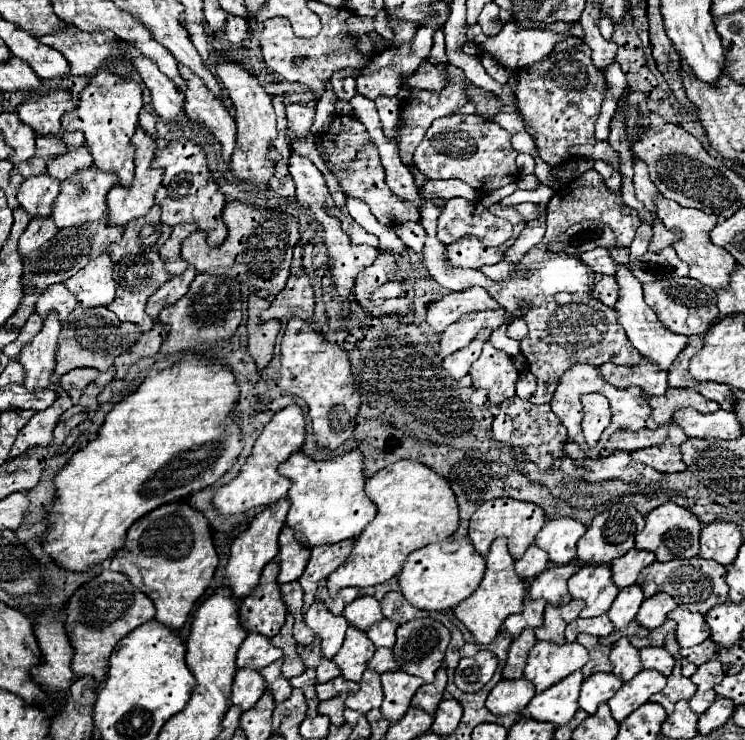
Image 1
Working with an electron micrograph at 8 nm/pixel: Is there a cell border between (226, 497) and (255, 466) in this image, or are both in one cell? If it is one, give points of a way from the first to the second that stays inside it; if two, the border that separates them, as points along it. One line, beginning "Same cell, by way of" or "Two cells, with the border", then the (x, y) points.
Same cell, by way of (240, 484)

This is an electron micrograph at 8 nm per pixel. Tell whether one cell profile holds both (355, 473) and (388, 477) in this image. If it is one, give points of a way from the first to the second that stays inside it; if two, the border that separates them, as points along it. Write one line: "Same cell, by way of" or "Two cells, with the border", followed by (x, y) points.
Two cells, with the border (356, 538), (377, 517), (378, 512), (377, 505), (373, 502), (373, 499), (365, 492), (365, 486), (368, 477)

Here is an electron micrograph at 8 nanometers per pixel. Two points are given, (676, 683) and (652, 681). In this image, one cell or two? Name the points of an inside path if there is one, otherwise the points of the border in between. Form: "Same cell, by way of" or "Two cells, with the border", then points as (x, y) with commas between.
Two cells, with the border (649, 701), (650, 697), (653, 697), (655, 694), (657, 694), (657, 692), (660, 692), (663, 688), (665, 688), (665, 686), (667, 685), (668, 677)

